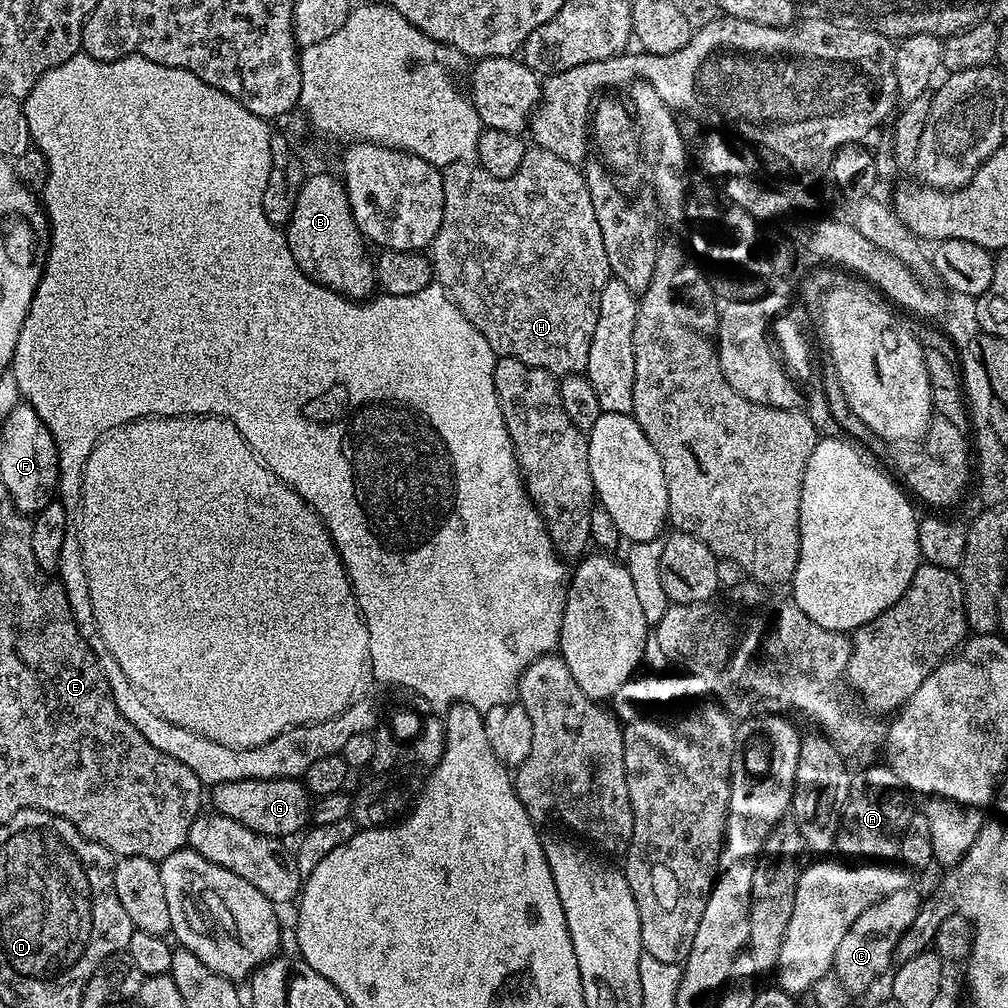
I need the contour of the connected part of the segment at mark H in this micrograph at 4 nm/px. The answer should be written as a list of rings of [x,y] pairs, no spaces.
[[[529,147],[522,158],[522,164],[514,174],[505,180],[494,178],[494,174],[486,174],[475,163],[459,160],[446,165],[442,170],[444,178],[444,209],[442,210],[442,226],[438,226],[438,234],[430,245],[430,259],[435,283],[440,284],[448,292],[448,297],[462,310],[462,314],[490,342],[497,357],[509,356],[518,358],[518,362],[526,362],[526,366],[541,368],[559,378],[568,372],[583,373],[590,358],[590,342],[594,334],[594,326],[598,326],[598,302],[602,294],[602,286],[610,279],[608,255],[602,242],[602,226],[598,226],[598,218],[594,214],[594,202],[590,202],[590,190],[584,181],[584,173],[577,165],[562,162],[558,154],[550,154],[545,148]]]

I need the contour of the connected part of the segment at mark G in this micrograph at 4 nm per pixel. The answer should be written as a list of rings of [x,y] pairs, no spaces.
[[[299,779],[239,780],[211,785],[211,807],[263,836],[295,837],[309,827],[313,801]]]

